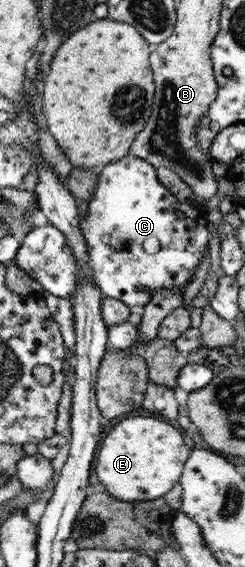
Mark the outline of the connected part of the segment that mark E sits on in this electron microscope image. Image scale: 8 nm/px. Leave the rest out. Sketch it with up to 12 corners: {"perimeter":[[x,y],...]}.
{"perimeter":[[123,418],[95,473],[123,502],[179,482],[190,449],[173,425]]}

